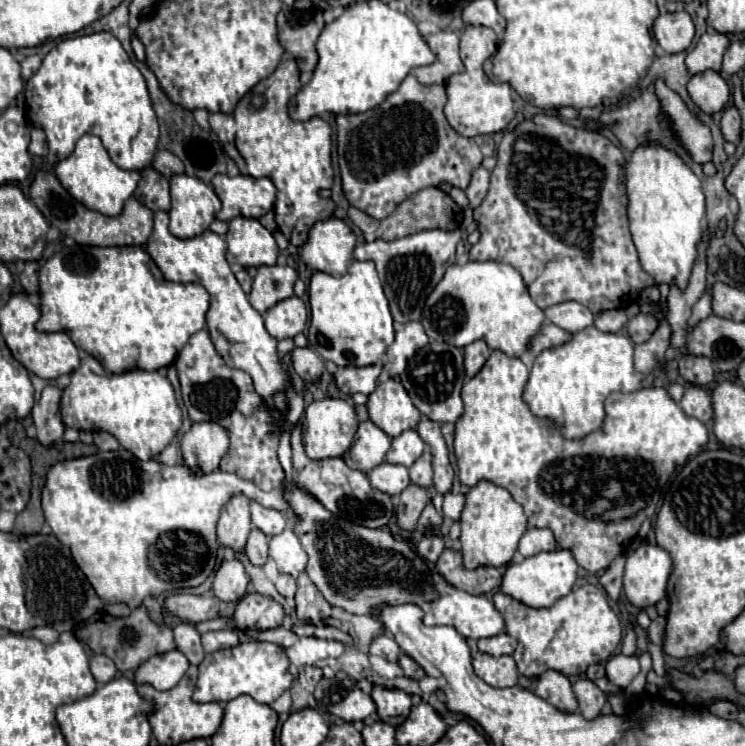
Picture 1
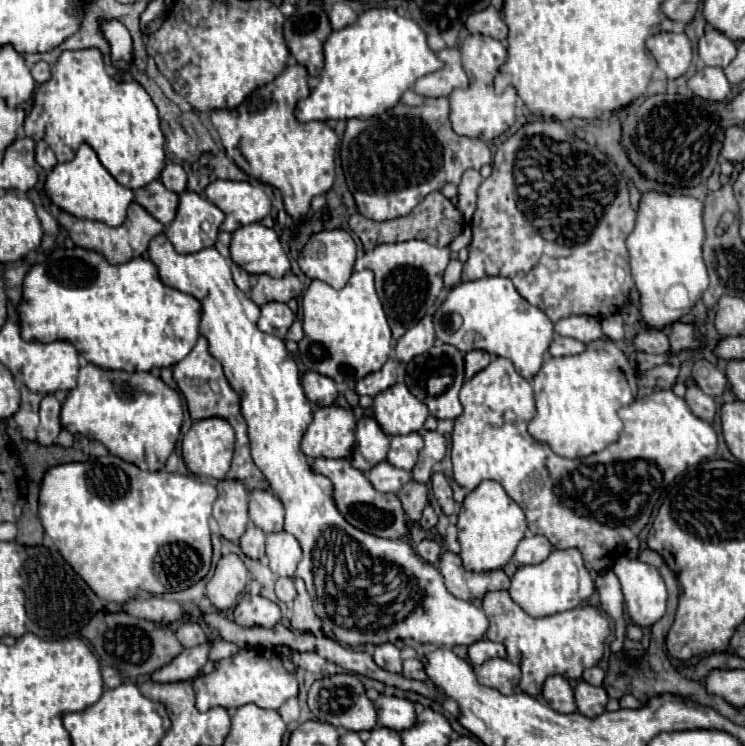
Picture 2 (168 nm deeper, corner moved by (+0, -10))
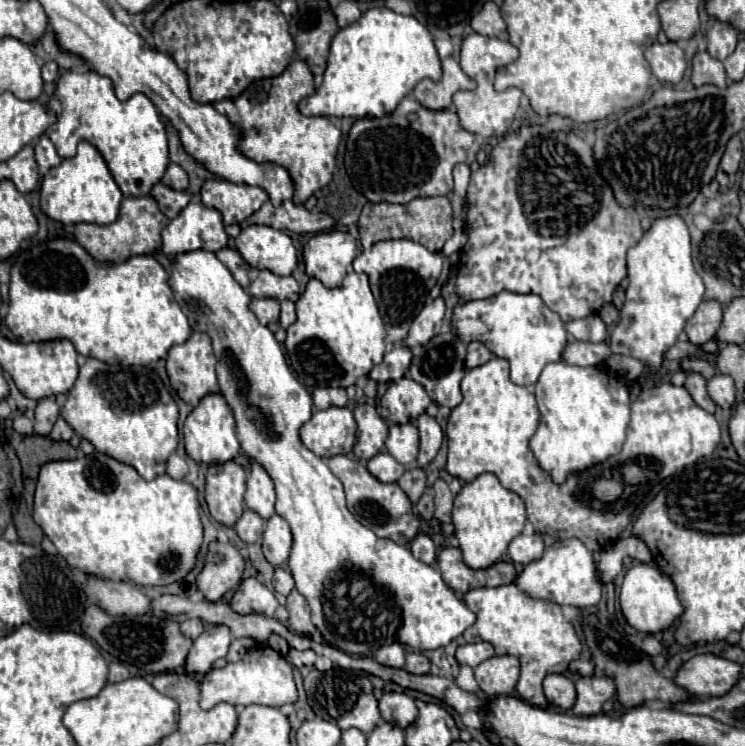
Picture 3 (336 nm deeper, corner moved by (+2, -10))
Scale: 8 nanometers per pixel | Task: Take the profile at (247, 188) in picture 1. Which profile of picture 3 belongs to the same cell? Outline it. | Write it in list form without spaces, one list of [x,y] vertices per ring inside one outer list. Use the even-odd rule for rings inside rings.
[[[208,179],[202,185],[200,195],[206,207],[214,207],[222,213],[226,225],[242,223],[246,217],[258,211],[264,201],[268,201],[264,189],[252,185],[236,185],[224,179]]]

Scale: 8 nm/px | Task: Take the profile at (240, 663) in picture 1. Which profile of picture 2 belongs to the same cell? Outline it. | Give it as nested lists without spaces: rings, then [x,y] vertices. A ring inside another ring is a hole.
[[[268,647],[240,649],[238,655],[218,661],[212,673],[198,675],[192,683],[196,691],[198,711],[208,711],[212,707],[236,709],[248,703],[254,703],[262,709],[278,709],[284,701],[298,695],[296,677],[286,673],[282,659]]]

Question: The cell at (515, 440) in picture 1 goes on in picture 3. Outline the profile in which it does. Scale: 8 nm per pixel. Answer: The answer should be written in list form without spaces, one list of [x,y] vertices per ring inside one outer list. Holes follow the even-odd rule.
[[[494,357],[470,369],[462,379],[462,395],[462,403],[448,417],[448,473],[466,483],[482,473],[494,473],[506,489],[524,499],[536,533],[560,541],[570,537],[582,539],[594,553],[618,539],[630,523],[632,513],[662,479],[684,469],[688,463],[696,463],[700,457],[712,455],[720,443],[720,425],[714,415],[698,407],[686,387],[660,383],[642,391],[632,403],[626,441],[618,455],[582,473],[574,473],[566,483],[556,485],[538,467],[528,447],[540,421],[534,393],[510,381],[506,359]]]

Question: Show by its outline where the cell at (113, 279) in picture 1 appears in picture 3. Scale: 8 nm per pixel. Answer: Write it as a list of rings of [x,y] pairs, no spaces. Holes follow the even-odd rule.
[[[52,239],[52,241],[46,241],[46,243],[40,243],[40,245],[34,245],[30,249],[22,249],[20,253],[16,253],[14,257],[10,257],[10,263],[12,263],[12,269],[10,269],[10,305],[8,305],[8,315],[4,317],[2,321],[2,335],[10,341],[16,341],[16,343],[32,343],[32,341],[50,341],[50,339],[68,339],[74,343],[76,351],[82,353],[84,357],[94,357],[94,359],[100,359],[104,363],[122,363],[122,365],[148,365],[152,361],[158,361],[158,359],[164,359],[168,349],[176,343],[184,343],[192,329],[188,325],[188,319],[186,315],[180,311],[178,303],[174,301],[174,295],[172,295],[172,289],[168,285],[168,273],[164,269],[164,265],[152,257],[152,255],[134,255],[130,259],[126,259],[124,263],[120,265],[98,265],[82,245],[78,245],[74,239]]]

